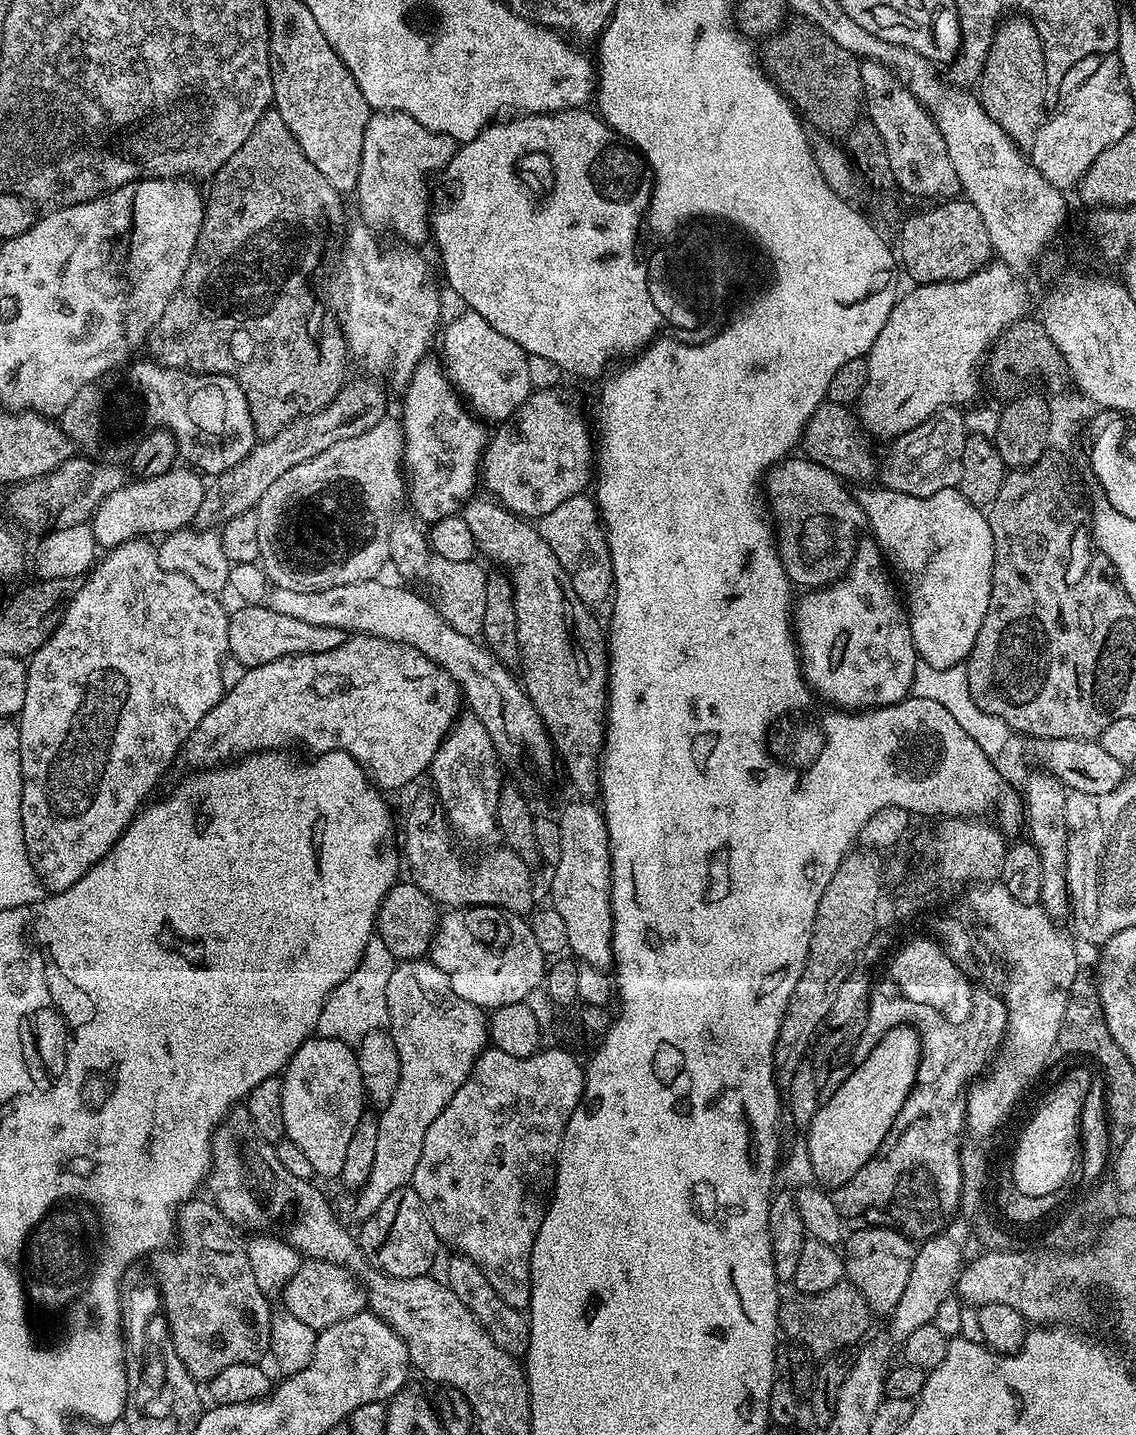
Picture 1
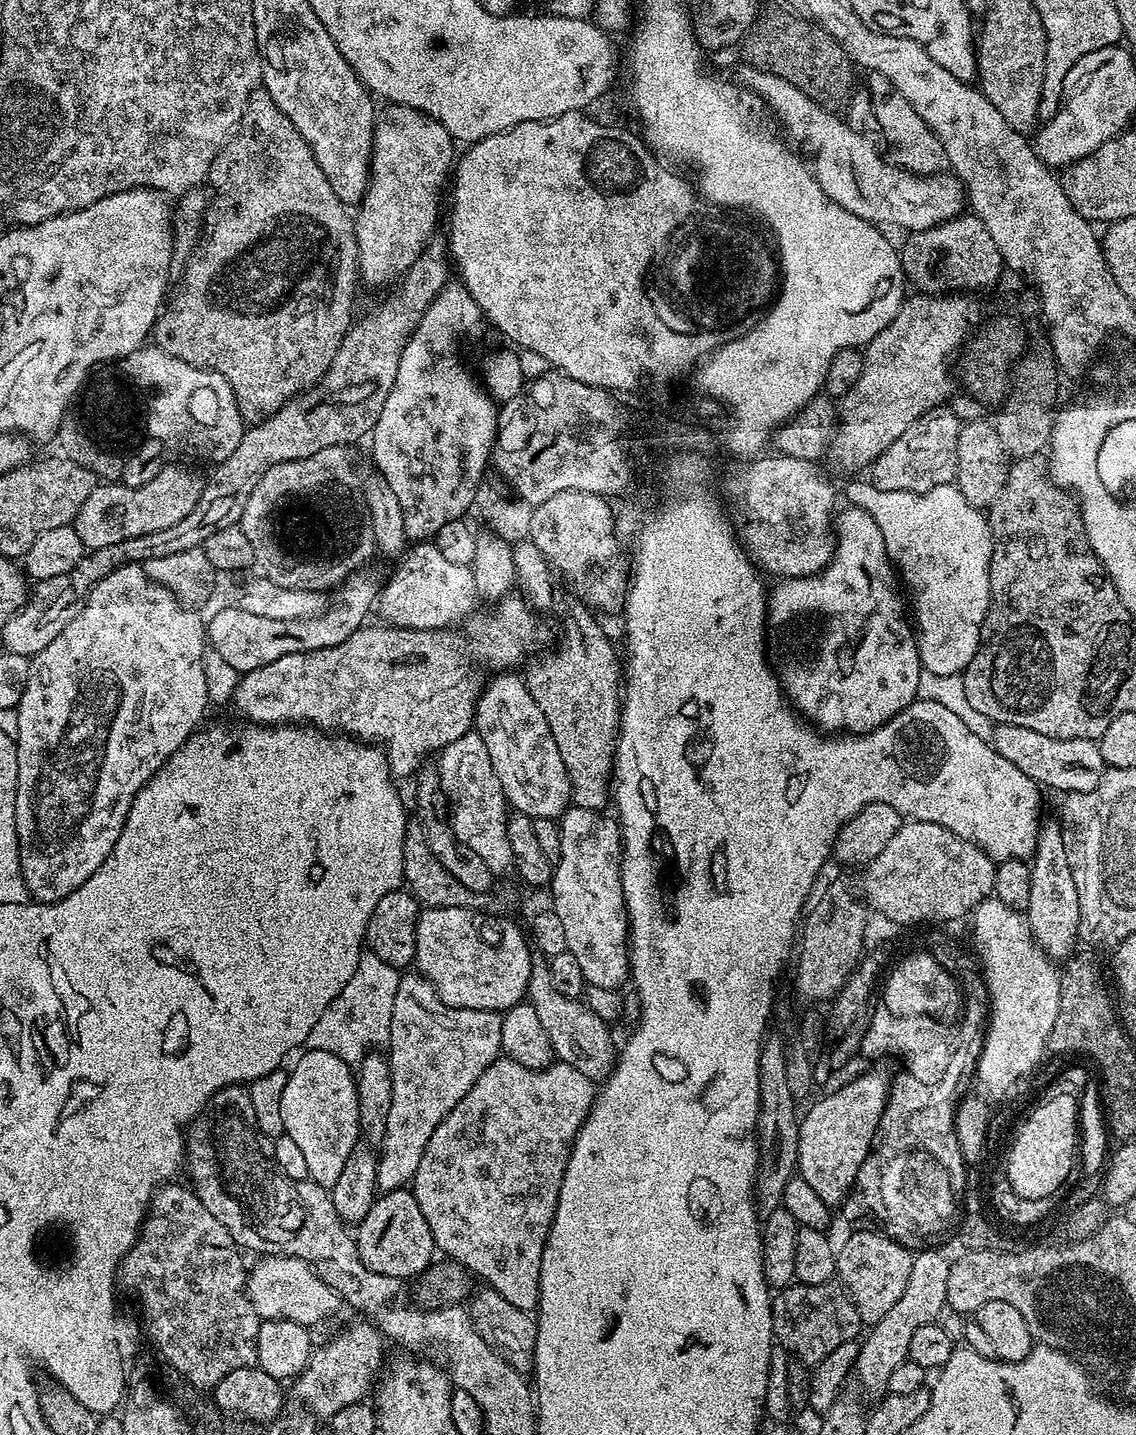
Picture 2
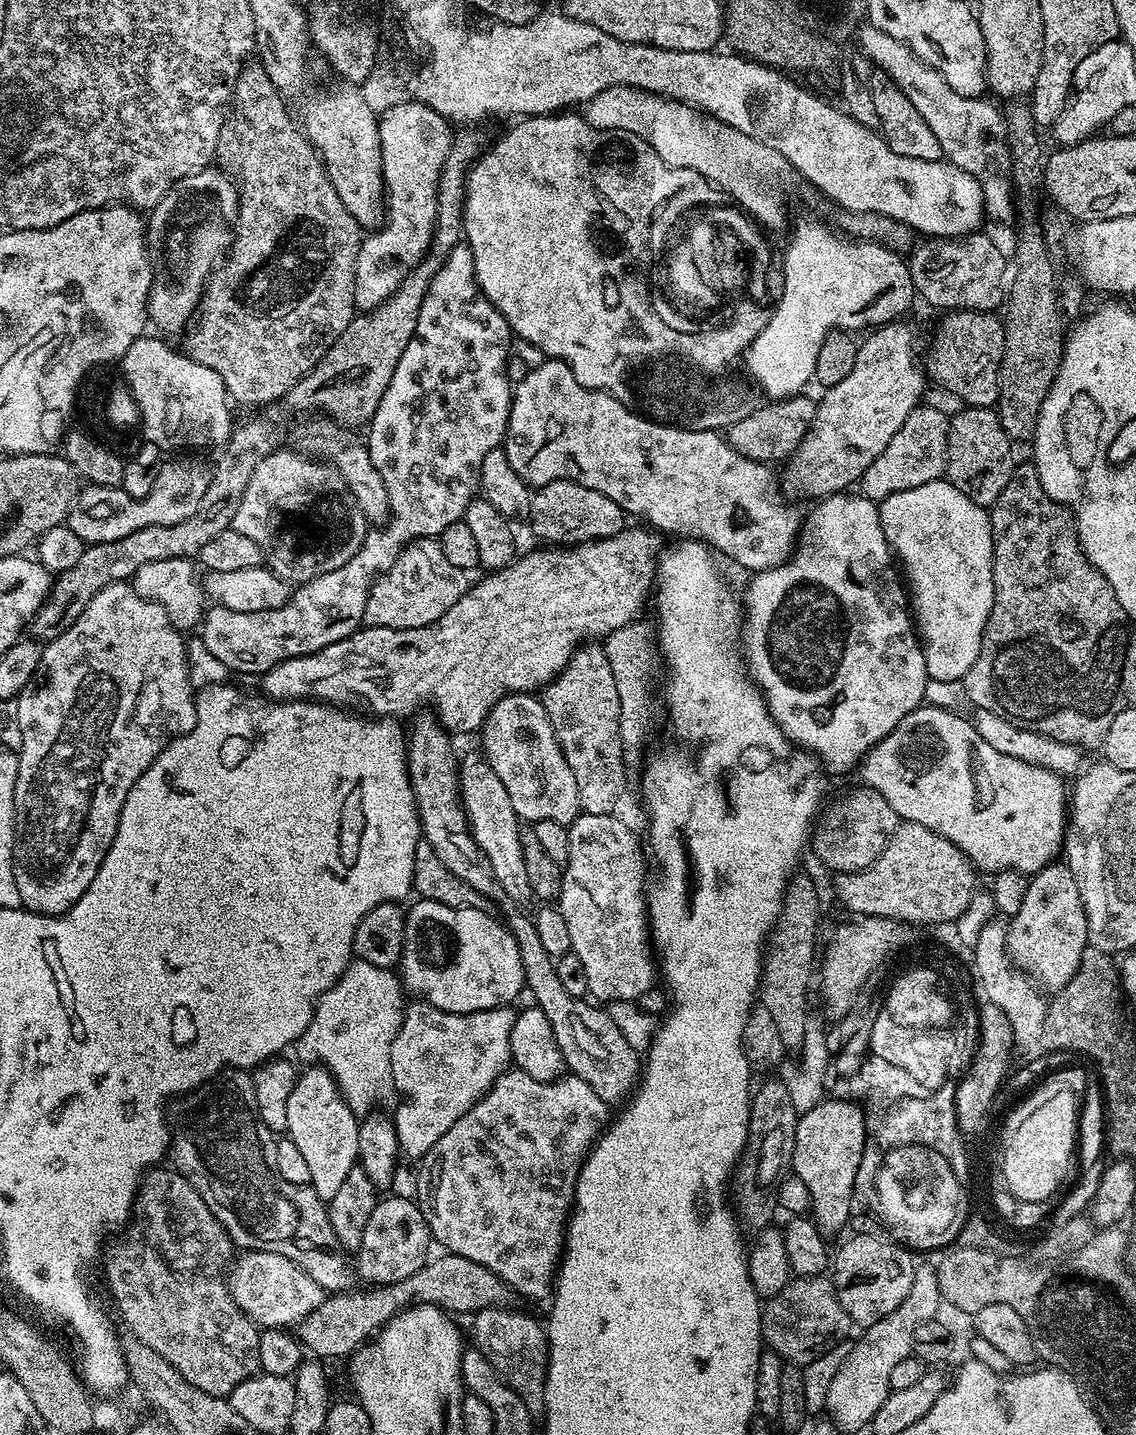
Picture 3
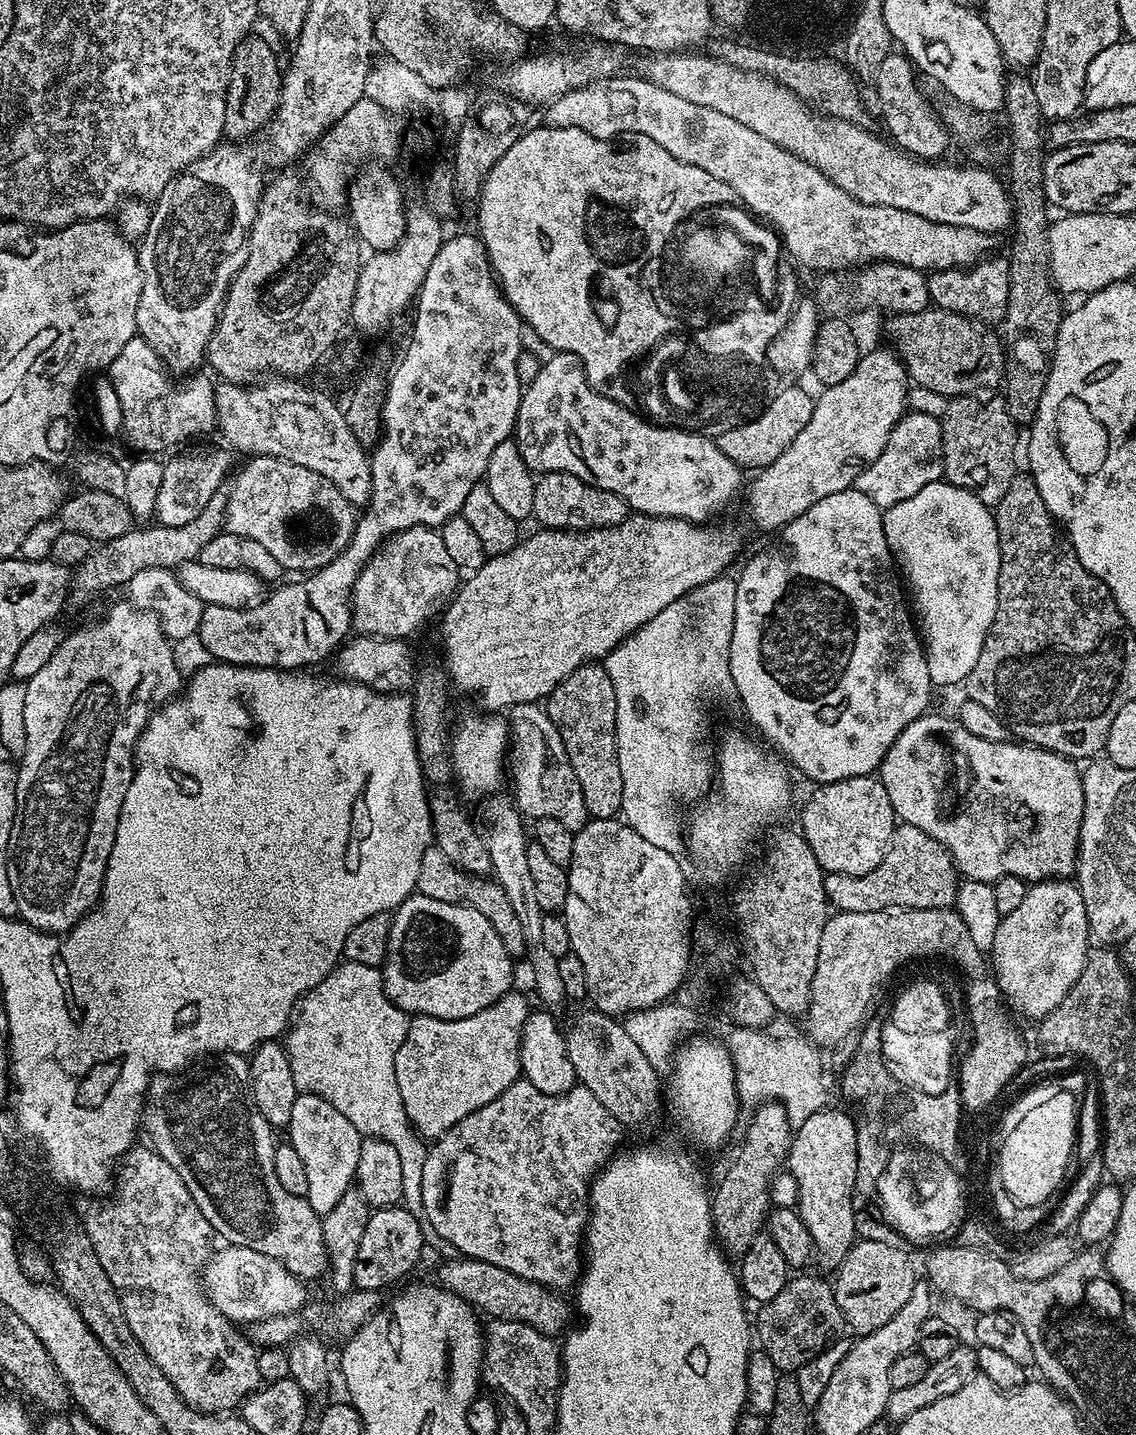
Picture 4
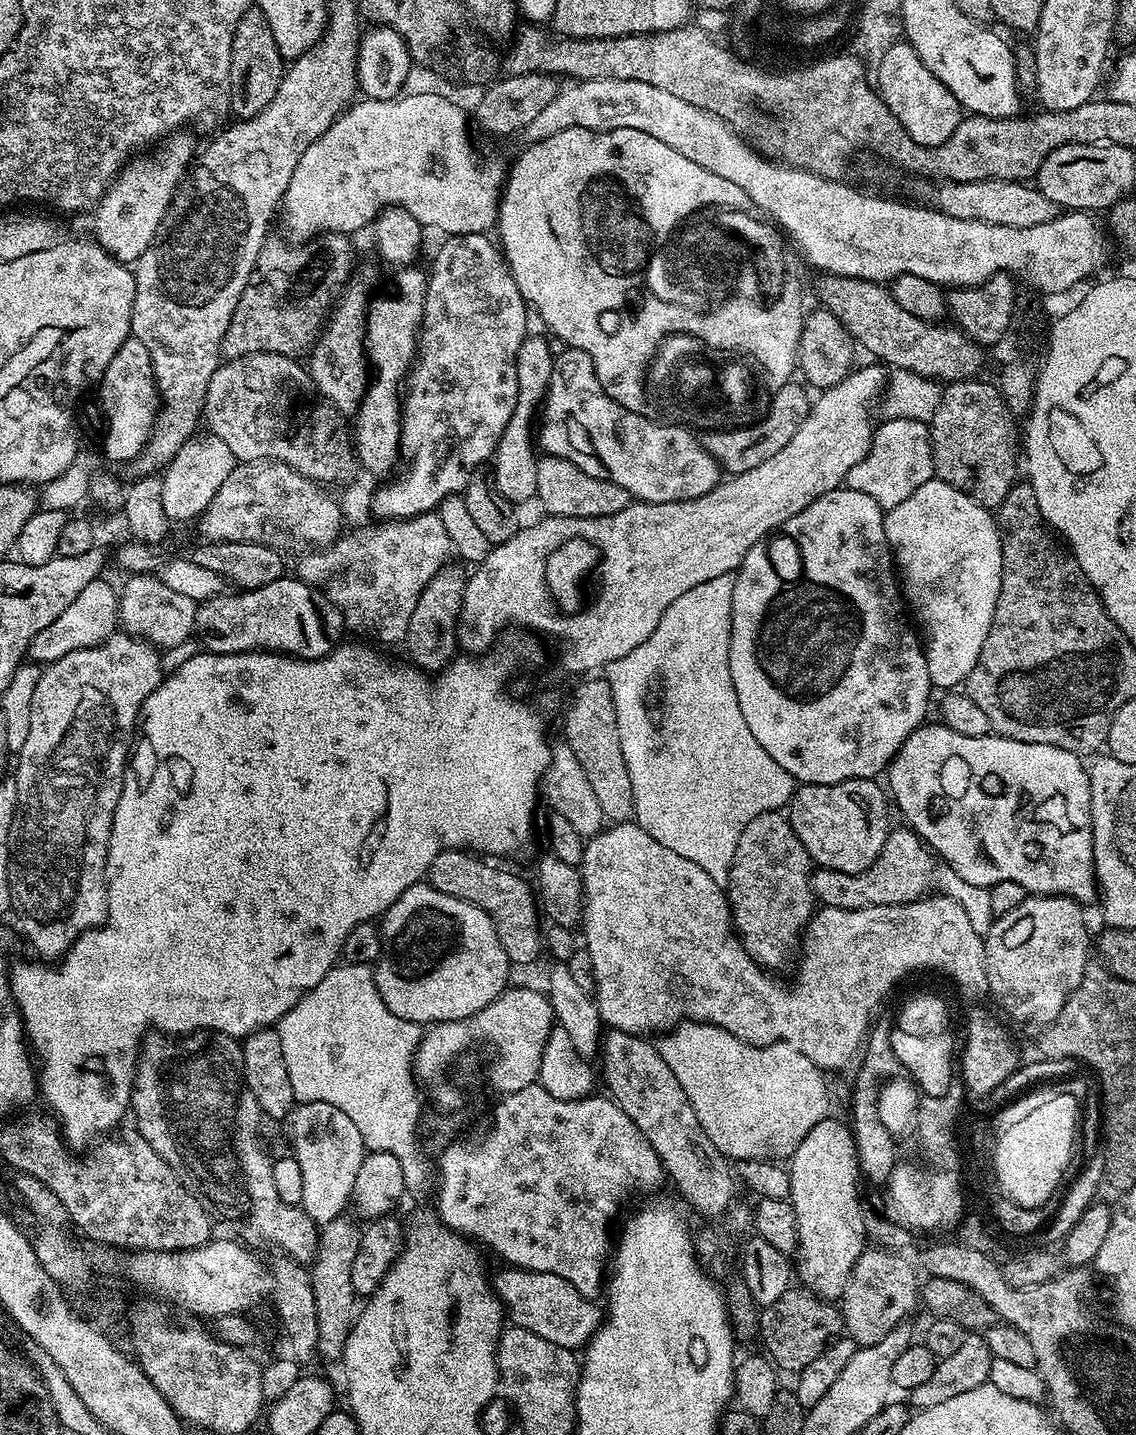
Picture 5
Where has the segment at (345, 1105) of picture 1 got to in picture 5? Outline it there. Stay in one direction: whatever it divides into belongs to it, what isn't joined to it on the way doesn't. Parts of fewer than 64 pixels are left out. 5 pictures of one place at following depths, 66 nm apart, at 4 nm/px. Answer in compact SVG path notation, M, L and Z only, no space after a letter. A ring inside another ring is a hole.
M330 1102L300 1104L291 1117L292 1148L298 1166L302 1166L302 1202L299 1207L318 1226L328 1224L334 1218L345 1215L353 1199L356 1187L354 1178L366 1155L364 1139L358 1134L358 1126Z

